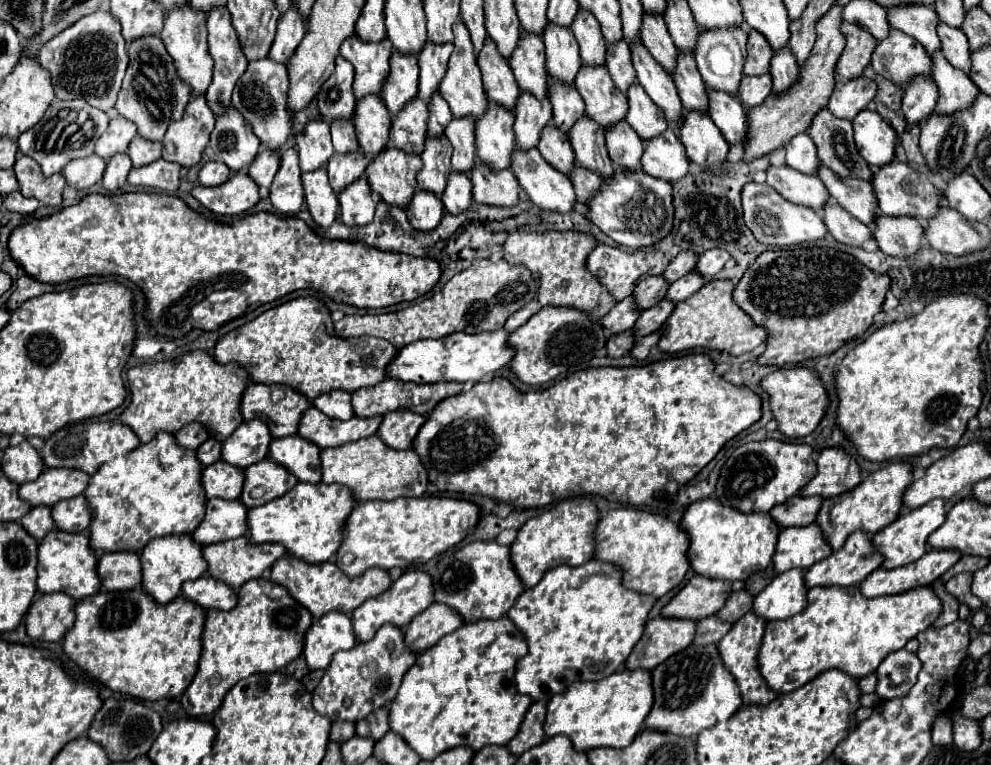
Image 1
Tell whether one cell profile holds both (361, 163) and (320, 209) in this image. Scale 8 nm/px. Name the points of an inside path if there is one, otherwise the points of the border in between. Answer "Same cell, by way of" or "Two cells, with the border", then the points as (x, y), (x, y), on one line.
Two cells, with the border (325, 168), (328, 172), (329, 184), (331, 185), (331, 188), (335, 191), (335, 194), (338, 195)

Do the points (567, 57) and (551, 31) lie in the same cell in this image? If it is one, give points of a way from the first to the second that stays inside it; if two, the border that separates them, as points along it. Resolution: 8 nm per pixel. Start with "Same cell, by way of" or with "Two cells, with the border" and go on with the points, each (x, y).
Same cell, by way of (559, 56)

